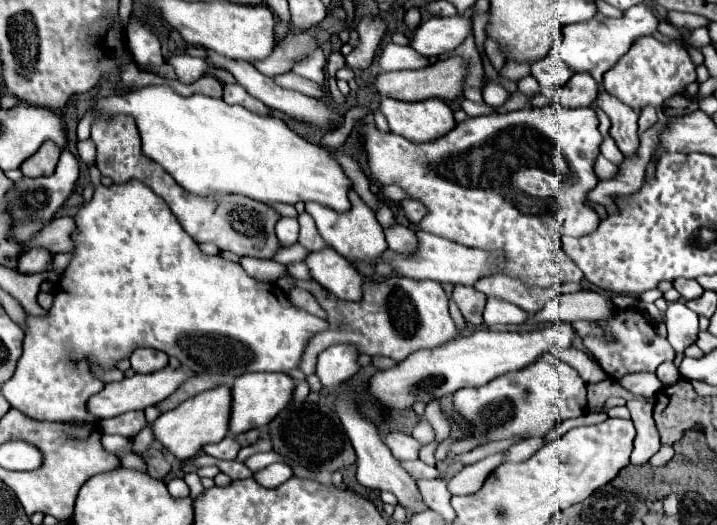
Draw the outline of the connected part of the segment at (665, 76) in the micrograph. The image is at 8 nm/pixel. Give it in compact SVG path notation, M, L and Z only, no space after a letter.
M640 36L638 40L634 40L630 50L612 66L612 70L604 74L604 88L634 110L646 104L662 108L662 102L666 98L682 92L684 86L694 80L696 80L696 66L692 64L690 54L682 46L674 42L662 44L652 36Z

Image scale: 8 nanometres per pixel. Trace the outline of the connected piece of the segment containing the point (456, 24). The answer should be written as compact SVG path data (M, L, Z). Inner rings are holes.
M432 16L418 24L410 38L410 48L414 48L418 54L430 58L440 56L446 52L452 52L462 40L472 32L470 18L464 16L452 16L452 18L440 18Z

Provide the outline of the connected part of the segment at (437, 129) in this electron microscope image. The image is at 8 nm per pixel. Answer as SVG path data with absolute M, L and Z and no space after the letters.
M382 98L380 110L386 116L390 130L414 144L438 140L456 126L450 106L438 98L424 102Z

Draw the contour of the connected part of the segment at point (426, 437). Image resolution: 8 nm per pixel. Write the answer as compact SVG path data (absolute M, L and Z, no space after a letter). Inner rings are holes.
M424 420L424 422L420 422L414 430L412 430L412 436L422 444L422 446L426 446L426 444L430 444L430 442L434 442L436 440L436 434L434 434L434 428Z

